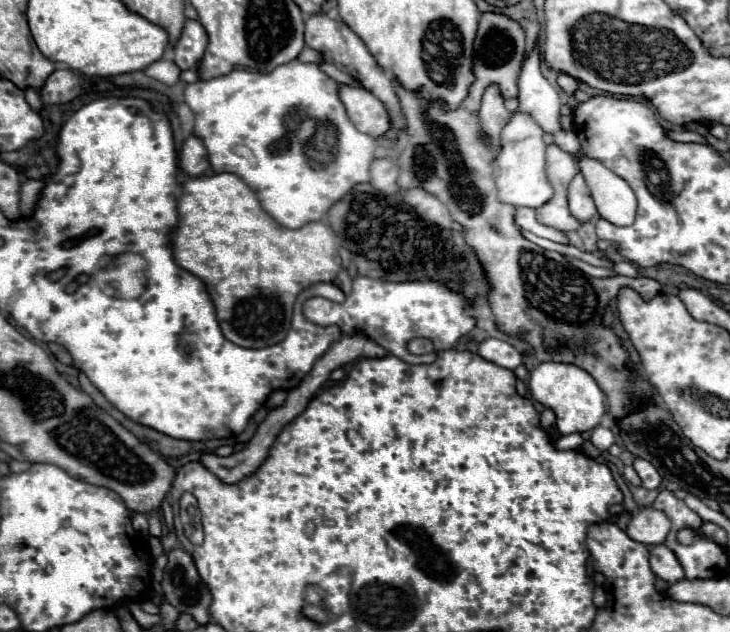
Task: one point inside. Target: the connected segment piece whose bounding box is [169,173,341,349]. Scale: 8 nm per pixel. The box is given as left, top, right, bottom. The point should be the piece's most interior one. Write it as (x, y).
(253, 268)

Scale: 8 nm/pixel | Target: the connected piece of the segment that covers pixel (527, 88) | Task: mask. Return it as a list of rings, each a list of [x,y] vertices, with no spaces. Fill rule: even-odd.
[[[539,37],[535,39],[535,47],[533,47],[533,51],[529,53],[529,57],[527,57],[527,61],[525,61],[523,69],[521,69],[521,75],[519,75],[519,83],[517,83],[517,85],[519,85],[519,97],[517,97],[517,99],[519,99],[519,111],[525,113],[525,115],[529,115],[529,117],[533,117],[533,121],[535,121],[543,131],[551,133],[557,147],[561,147],[563,151],[567,151],[567,153],[571,153],[573,157],[577,157],[577,155],[581,153],[581,143],[579,143],[577,135],[575,135],[575,131],[565,131],[565,129],[561,129],[561,123],[559,123],[559,117],[561,117],[561,113],[559,113],[559,107],[561,107],[559,95],[557,95],[555,87],[553,87],[553,85],[541,75],[541,71],[539,71]]]

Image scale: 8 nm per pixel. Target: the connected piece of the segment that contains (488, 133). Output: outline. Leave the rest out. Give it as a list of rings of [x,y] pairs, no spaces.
[[[495,85],[487,87],[483,99],[481,99],[483,113],[479,113],[479,123],[483,129],[483,137],[487,137],[493,145],[499,143],[501,127],[511,119],[511,113],[503,105],[503,97]]]

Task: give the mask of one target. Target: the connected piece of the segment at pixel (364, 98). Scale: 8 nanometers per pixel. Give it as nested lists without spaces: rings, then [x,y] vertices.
[[[341,85],[339,99],[343,101],[351,123],[375,139],[381,139],[389,129],[389,113],[385,105],[359,85]]]

